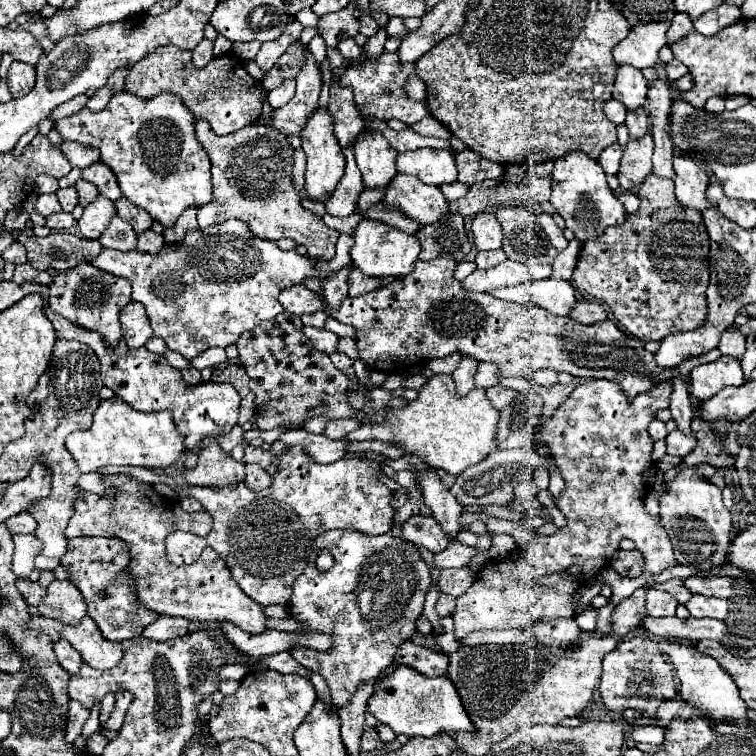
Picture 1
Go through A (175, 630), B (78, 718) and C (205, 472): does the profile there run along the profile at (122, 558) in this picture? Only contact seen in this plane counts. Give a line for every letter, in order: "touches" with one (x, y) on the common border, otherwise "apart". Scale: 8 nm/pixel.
A: touches (148, 624)
B: apart
C: apart

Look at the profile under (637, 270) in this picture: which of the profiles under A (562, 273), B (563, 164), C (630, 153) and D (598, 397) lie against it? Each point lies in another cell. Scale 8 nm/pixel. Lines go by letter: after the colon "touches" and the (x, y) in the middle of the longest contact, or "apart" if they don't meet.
A: touches (577, 260)
B: touches (607, 228)
C: touches (643, 181)
D: apart

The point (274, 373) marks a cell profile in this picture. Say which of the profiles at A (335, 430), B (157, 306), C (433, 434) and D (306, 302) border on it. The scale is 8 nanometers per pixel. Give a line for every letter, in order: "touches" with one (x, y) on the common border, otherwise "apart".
A: touches (345, 418)
B: touches (257, 325)
C: touches (367, 426)
D: touches (292, 313)

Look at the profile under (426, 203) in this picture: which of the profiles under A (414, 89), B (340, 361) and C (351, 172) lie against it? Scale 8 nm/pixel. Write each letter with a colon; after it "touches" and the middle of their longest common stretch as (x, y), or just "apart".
A: apart
B: apart
C: apart

